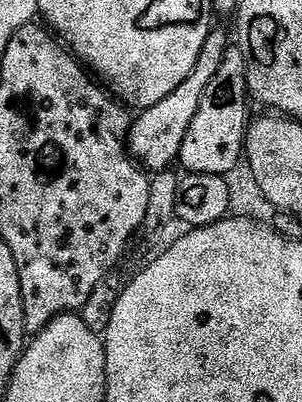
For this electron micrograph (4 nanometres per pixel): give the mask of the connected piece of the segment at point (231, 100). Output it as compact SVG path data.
M232 44L224 52L224 60L220 60L220 68L216 76L212 76L204 96L200 96L200 108L196 108L196 117L188 127L188 136L184 136L178 162L186 174L230 176L238 162L240 166L244 158L246 127L252 121L249 105L244 52L237 44Z

